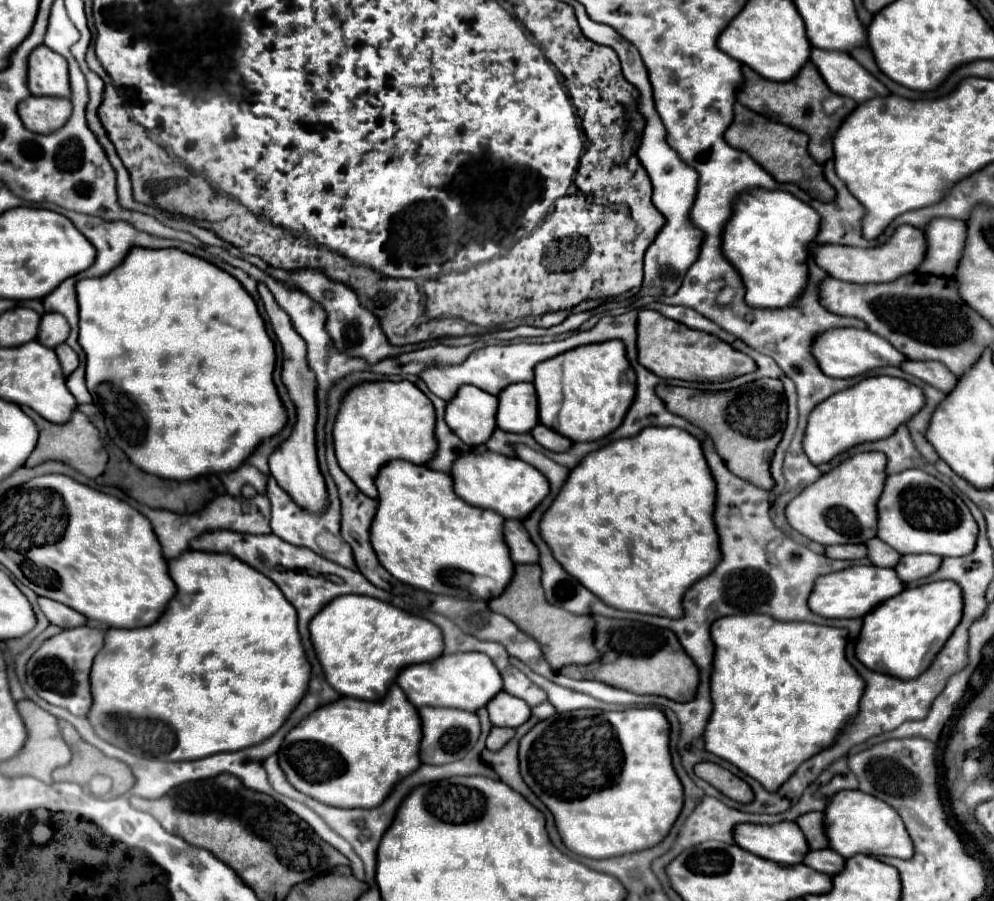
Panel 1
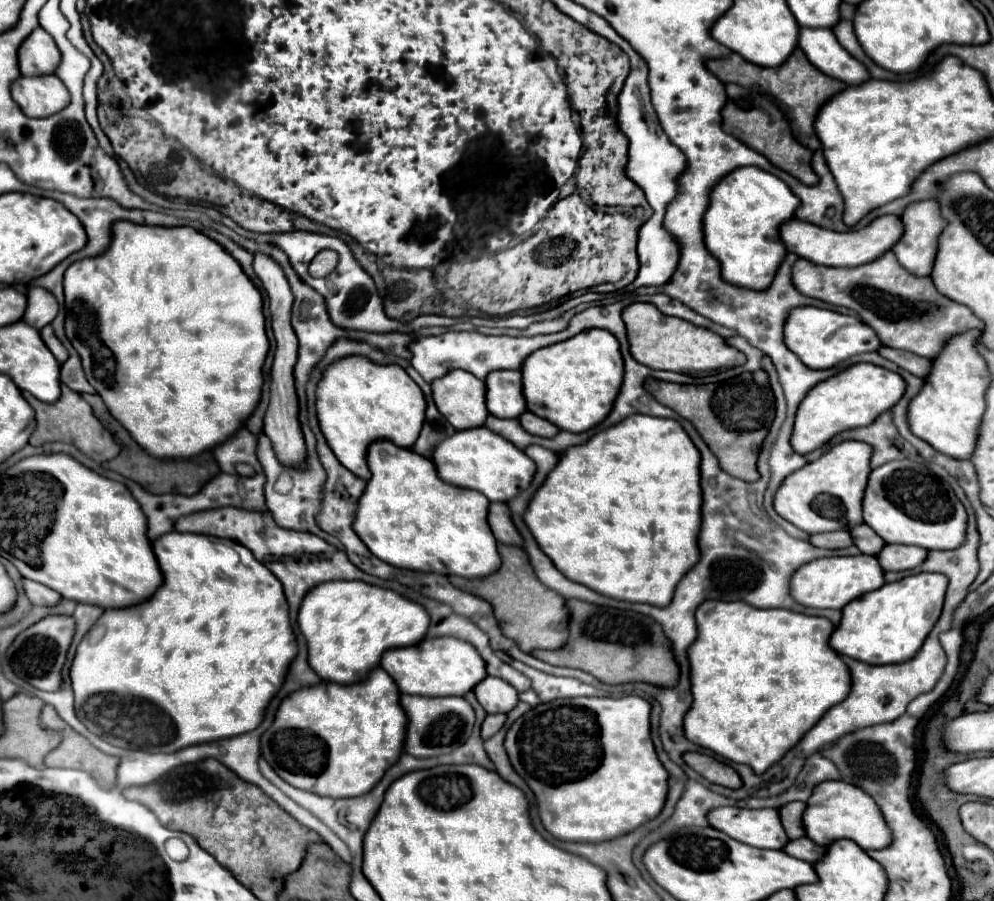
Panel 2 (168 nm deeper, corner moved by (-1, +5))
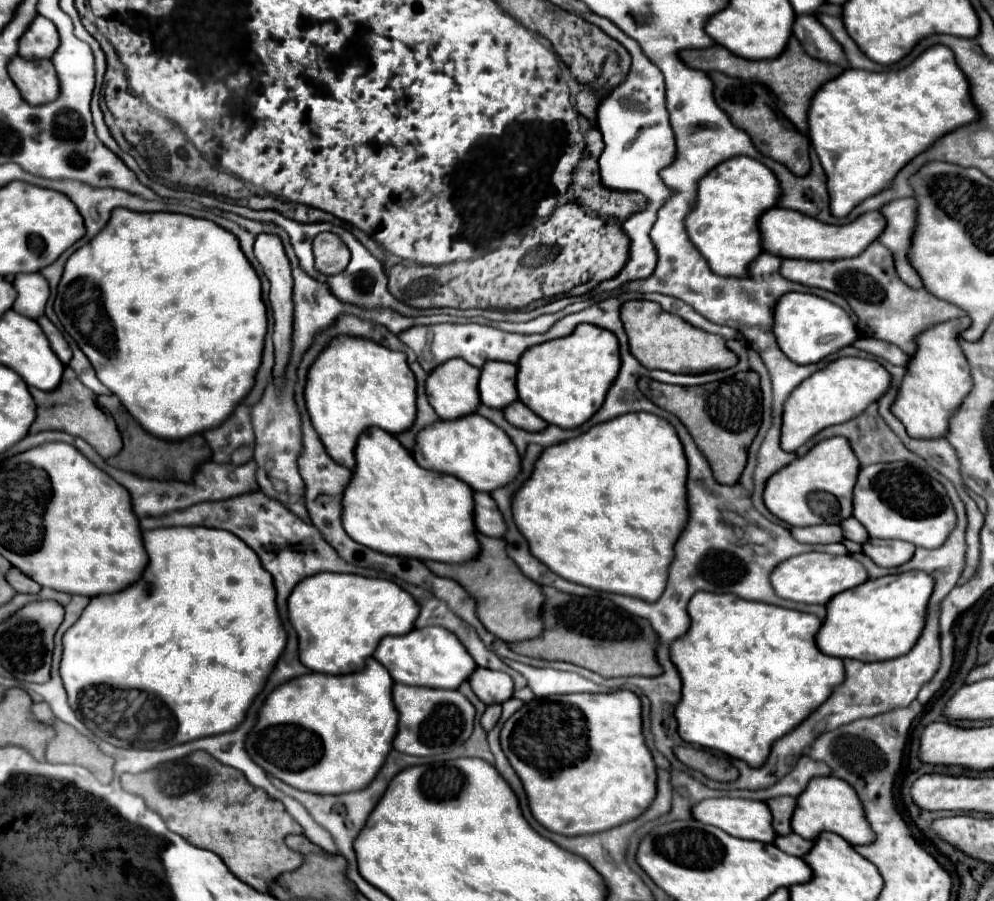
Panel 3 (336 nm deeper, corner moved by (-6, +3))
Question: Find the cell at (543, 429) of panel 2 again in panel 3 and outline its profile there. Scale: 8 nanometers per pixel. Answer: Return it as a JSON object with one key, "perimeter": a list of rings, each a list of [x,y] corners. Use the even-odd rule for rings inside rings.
{"perimeter":[[[514,401],[508,407],[502,409],[502,413],[506,415],[506,421],[512,423],[514,427],[522,427],[526,431],[540,431],[546,427],[546,421],[542,421],[538,415],[534,415],[524,403]]]}

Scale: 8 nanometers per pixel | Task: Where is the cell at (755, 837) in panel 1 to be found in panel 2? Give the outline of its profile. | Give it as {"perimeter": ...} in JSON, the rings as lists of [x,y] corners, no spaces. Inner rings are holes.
{"perimeter":[[[719,807],[709,813],[709,823],[729,837],[757,849],[783,849],[787,843],[787,833],[783,831],[777,809]]]}

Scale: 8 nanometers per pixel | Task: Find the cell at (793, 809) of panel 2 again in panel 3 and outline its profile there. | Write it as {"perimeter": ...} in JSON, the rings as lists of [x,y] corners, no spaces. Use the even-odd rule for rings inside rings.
{"perimeter":[[[776,797],[776,799],[770,799],[766,803],[768,803],[770,813],[772,813],[774,831],[778,835],[792,833],[790,819],[792,819],[792,813],[794,813],[794,807],[796,807],[796,799],[794,797]]]}

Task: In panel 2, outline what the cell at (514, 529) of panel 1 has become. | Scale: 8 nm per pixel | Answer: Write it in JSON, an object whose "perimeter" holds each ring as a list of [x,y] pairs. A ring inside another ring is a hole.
{"perimeter":[[[491,503],[487,521],[489,521],[489,527],[499,543],[521,545],[521,535],[517,533],[517,529],[509,517],[509,507],[505,503]]]}

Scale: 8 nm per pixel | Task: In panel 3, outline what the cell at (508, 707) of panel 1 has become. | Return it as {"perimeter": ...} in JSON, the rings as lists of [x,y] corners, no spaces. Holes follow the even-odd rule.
{"perimeter":[[[476,667],[468,677],[468,683],[476,693],[476,697],[486,705],[504,703],[506,699],[512,697],[512,691],[514,691],[510,675],[502,671],[486,671],[484,667],[482,669]]]}

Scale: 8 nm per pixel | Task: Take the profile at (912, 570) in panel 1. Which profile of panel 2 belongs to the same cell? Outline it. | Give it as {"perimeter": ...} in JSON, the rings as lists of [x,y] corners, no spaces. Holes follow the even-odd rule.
{"perimeter":[[[885,545],[883,551],[877,555],[877,559],[885,571],[909,571],[909,569],[917,569],[927,555],[929,551],[923,547]]]}

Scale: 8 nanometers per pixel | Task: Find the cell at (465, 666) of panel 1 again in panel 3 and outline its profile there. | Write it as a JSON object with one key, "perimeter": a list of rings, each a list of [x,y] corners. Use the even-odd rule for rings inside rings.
{"perimeter":[[[424,627],[424,629],[412,629],[406,635],[400,637],[384,637],[376,651],[374,659],[382,663],[390,677],[396,683],[404,685],[422,685],[422,687],[432,687],[432,689],[458,689],[462,681],[470,677],[470,673],[476,669],[474,659],[466,655],[466,649],[450,631],[442,627]]]}

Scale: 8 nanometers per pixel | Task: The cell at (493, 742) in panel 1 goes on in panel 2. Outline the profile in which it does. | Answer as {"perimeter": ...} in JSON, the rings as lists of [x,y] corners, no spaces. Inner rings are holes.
{"perimeter":[[[497,713],[497,715],[487,715],[487,719],[483,721],[483,727],[481,727],[481,737],[483,739],[489,739],[493,737],[493,733],[497,733],[503,725],[505,725],[505,715],[503,713]]]}

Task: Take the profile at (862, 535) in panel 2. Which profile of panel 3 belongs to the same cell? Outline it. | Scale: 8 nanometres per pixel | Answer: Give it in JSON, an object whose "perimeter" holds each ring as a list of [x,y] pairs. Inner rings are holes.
{"perimeter":[[[852,517],[852,519],[844,519],[842,523],[840,523],[840,527],[842,527],[842,533],[844,533],[844,537],[846,539],[850,539],[850,541],[856,541],[856,543],[864,543],[866,539],[868,539],[868,533],[866,533],[866,529]]]}

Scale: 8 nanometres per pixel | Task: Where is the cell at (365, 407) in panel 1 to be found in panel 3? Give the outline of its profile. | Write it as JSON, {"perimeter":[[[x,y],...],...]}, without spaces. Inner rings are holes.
{"perimeter":[[[338,335],[330,339],[330,343],[320,351],[316,361],[310,365],[306,387],[304,387],[306,409],[314,429],[318,431],[318,437],[322,439],[328,455],[336,463],[348,469],[354,467],[354,447],[358,435],[364,429],[380,427],[388,433],[398,433],[408,429],[414,423],[414,411],[416,411],[414,395],[416,395],[416,379],[406,363],[406,355],[400,351],[386,349],[384,345],[372,339],[354,337],[354,335]]]}

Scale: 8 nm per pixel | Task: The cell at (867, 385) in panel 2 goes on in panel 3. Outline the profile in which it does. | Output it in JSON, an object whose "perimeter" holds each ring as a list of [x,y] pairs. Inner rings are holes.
{"perimeter":[[[838,357],[824,369],[804,379],[804,383],[800,383],[788,395],[782,415],[780,447],[784,451],[794,453],[798,451],[798,447],[804,445],[804,441],[808,441],[818,431],[858,417],[870,403],[878,401],[878,397],[888,389],[888,385],[890,375],[880,363],[862,357]]]}

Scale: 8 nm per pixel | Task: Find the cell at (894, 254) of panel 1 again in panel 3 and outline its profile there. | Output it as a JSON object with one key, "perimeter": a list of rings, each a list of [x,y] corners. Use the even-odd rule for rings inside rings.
{"perimeter":[[[770,207],[758,219],[762,235],[762,251],[772,253],[780,259],[810,259],[810,261],[832,261],[860,255],[878,235],[884,231],[886,221],[878,211],[870,211],[846,225],[826,225],[814,217],[790,211],[784,207]]]}

